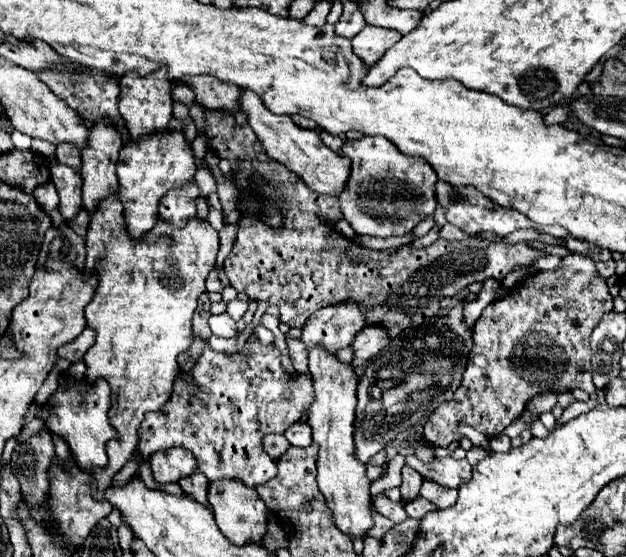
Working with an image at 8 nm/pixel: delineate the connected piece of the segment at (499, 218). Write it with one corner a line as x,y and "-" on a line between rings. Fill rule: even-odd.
454,188
456,190
456,198
454,204
450,204
446,208
446,220
454,226
458,226
460,230
468,232
468,234
478,234
478,232
496,232
498,236
506,236
518,228
534,228
538,232
548,230
548,226
536,226
532,220
524,218
518,210
510,210
510,208
500,208
496,206
488,196
484,196
480,190
474,188

